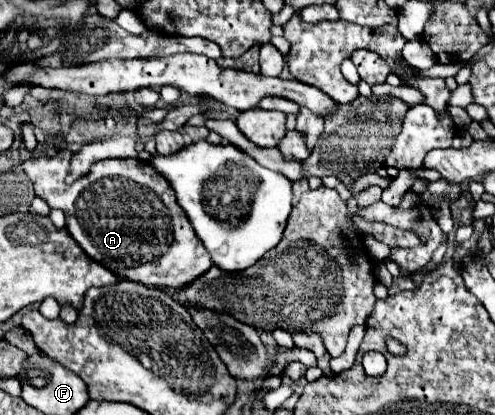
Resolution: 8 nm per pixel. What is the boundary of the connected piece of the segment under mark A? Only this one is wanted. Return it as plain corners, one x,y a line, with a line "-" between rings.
59,151
57,157
35,157
25,161
23,169
35,187
35,195
41,197
51,209
61,209
67,217
71,217
71,223
65,223
65,227
93,261
101,263
121,279
175,293
209,271
213,263
205,247
201,247
189,219
185,219
187,215
177,203
173,187
159,171
153,171
153,167
141,159
103,159
91,167
89,175
67,185
65,177
71,155
71,151

